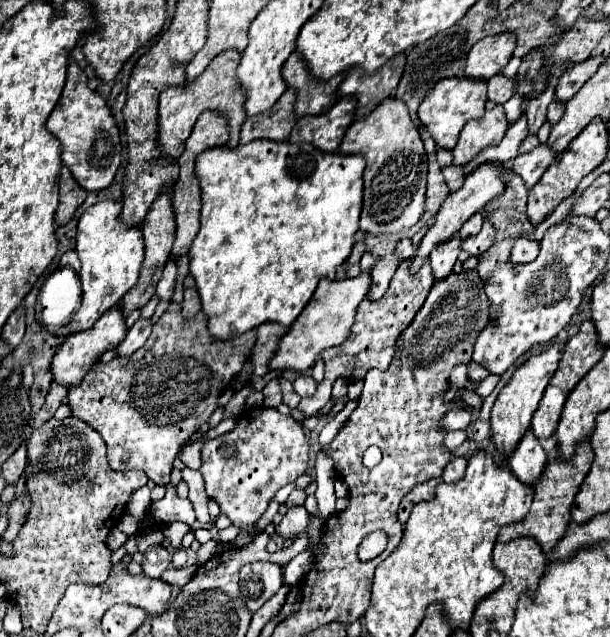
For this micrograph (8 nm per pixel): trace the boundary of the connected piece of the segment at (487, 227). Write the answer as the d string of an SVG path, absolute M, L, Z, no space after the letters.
M484 221L482 231L480 231L476 237L468 237L466 241L462 241L462 249L468 251L470 255L478 257L478 255L482 255L482 253L494 243L494 235L496 235L496 233L494 233L492 223L490 223L490 221Z

